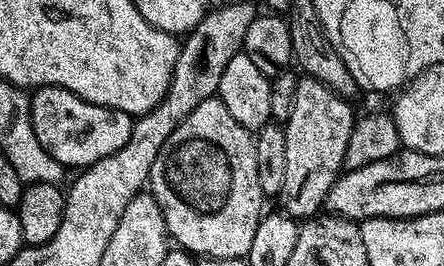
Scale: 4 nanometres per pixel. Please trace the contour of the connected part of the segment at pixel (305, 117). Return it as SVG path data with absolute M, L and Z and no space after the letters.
M306 77L295 86L290 116L284 121L284 185L280 202L287 216L306 219L323 210L326 194L343 174L344 153L356 114L324 83Z

